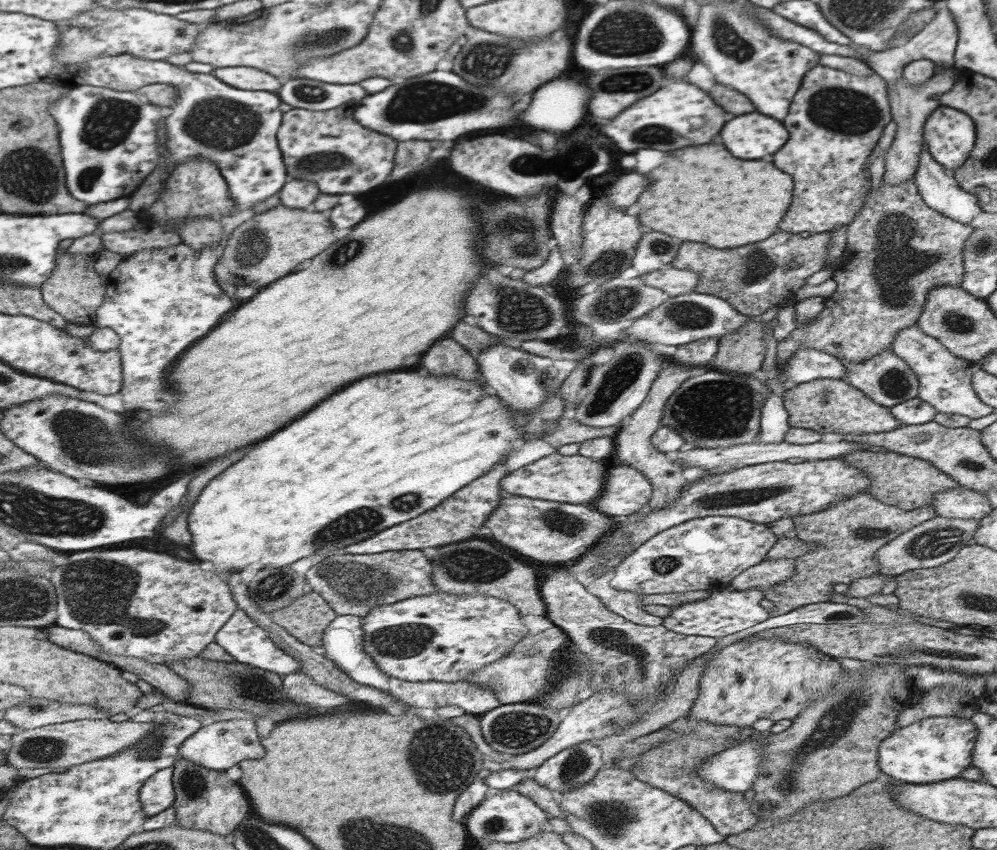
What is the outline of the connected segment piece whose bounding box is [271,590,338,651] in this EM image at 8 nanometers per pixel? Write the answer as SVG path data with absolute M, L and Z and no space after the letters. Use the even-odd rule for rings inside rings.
M313 590L285 608L274 610L271 615L279 626L318 651L324 643L327 627L338 617L329 602Z

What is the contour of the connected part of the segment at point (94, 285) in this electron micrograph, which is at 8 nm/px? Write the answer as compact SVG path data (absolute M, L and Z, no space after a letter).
M60 250L57 256L57 268L41 287L44 299L49 306L60 312L70 323L75 325L95 325L99 307L106 297L106 277L95 267L95 254L69 254Z

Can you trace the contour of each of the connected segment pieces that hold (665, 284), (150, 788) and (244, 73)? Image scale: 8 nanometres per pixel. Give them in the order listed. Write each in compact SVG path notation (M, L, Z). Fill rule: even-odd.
M668 267L639 275L642 283L651 288L662 290L668 297L689 294L700 281L696 272Z
M174 767L156 772L144 784L140 792L143 802L143 812L149 817L168 811L176 800L176 786L174 785Z
M236 66L227 68L215 68L212 72L217 78L225 81L227 84L234 86L235 88L241 90L251 90L251 91L269 91L269 92L279 92L280 88L284 85L282 79L265 72L264 70L250 67L250 66Z

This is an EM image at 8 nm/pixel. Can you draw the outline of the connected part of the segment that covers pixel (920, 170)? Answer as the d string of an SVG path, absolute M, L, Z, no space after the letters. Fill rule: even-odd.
M924 141L913 180L925 205L942 216L969 225L981 212L976 198L964 192L950 172L931 158Z

